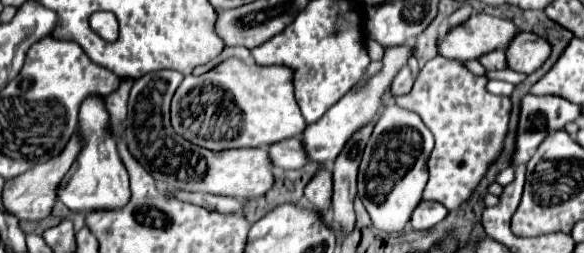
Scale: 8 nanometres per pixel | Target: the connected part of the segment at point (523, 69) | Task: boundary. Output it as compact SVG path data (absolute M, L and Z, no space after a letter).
M517 33L505 49L507 67L525 75L537 71L549 57L549 43L535 33Z

